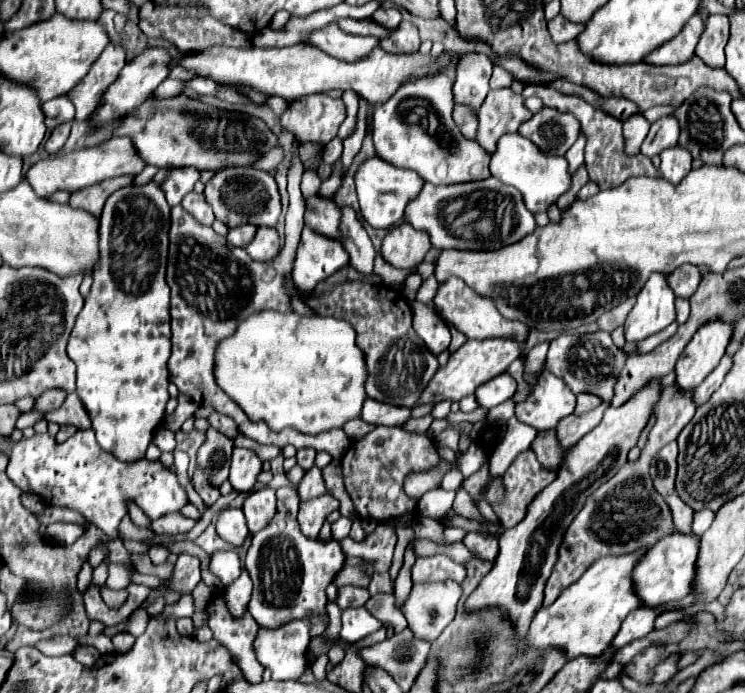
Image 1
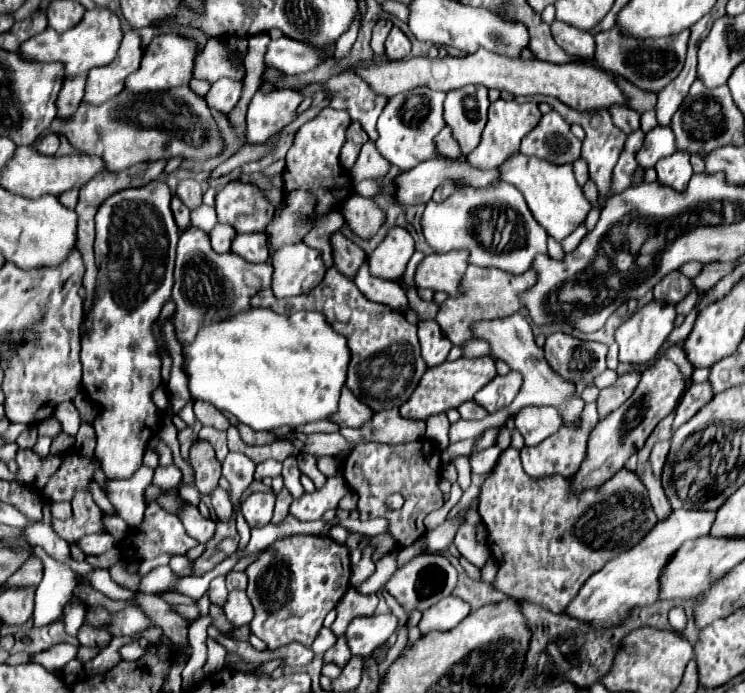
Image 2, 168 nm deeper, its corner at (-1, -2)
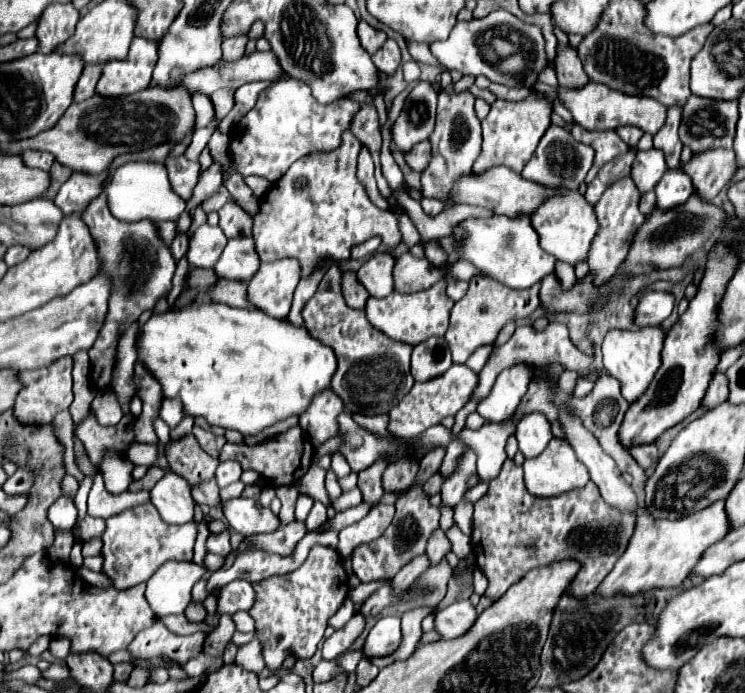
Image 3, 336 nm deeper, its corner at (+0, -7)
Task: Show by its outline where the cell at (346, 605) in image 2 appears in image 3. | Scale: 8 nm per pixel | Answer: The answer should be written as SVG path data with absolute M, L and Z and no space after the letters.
M361 613L353 615L345 627L337 629L329 639L325 639L323 649L321 649L323 659L325 659L325 661L333 661L333 659L337 659L341 653L345 653L345 651L353 645L353 641L361 635L363 625L365 625L365 617L363 617Z

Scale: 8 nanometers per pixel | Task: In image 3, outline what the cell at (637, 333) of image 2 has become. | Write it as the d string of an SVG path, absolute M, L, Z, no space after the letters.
M645 327L637 331L609 331L603 341L603 365L611 377L621 383L621 393L629 403L635 403L643 391L647 391L655 371L661 365L665 333L661 327Z

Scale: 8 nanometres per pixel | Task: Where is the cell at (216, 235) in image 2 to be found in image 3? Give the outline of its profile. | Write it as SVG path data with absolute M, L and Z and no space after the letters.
M207 223L201 225L189 237L189 251L187 251L189 265L197 269L211 269L217 263L225 243L227 237L219 227L211 227Z

